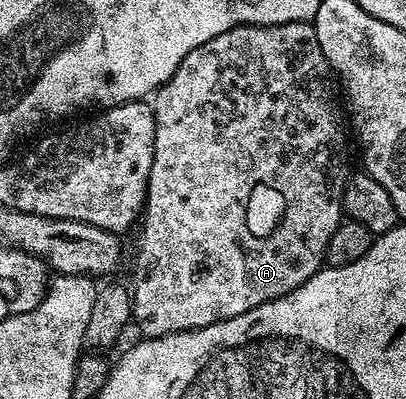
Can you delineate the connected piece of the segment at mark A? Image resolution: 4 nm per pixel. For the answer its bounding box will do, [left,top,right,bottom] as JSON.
[131,20,351,338]

